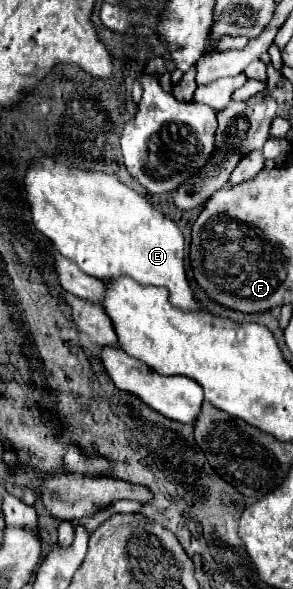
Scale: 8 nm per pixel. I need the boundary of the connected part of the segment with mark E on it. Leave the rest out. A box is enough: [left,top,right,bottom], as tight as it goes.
[25,158,207,312]

